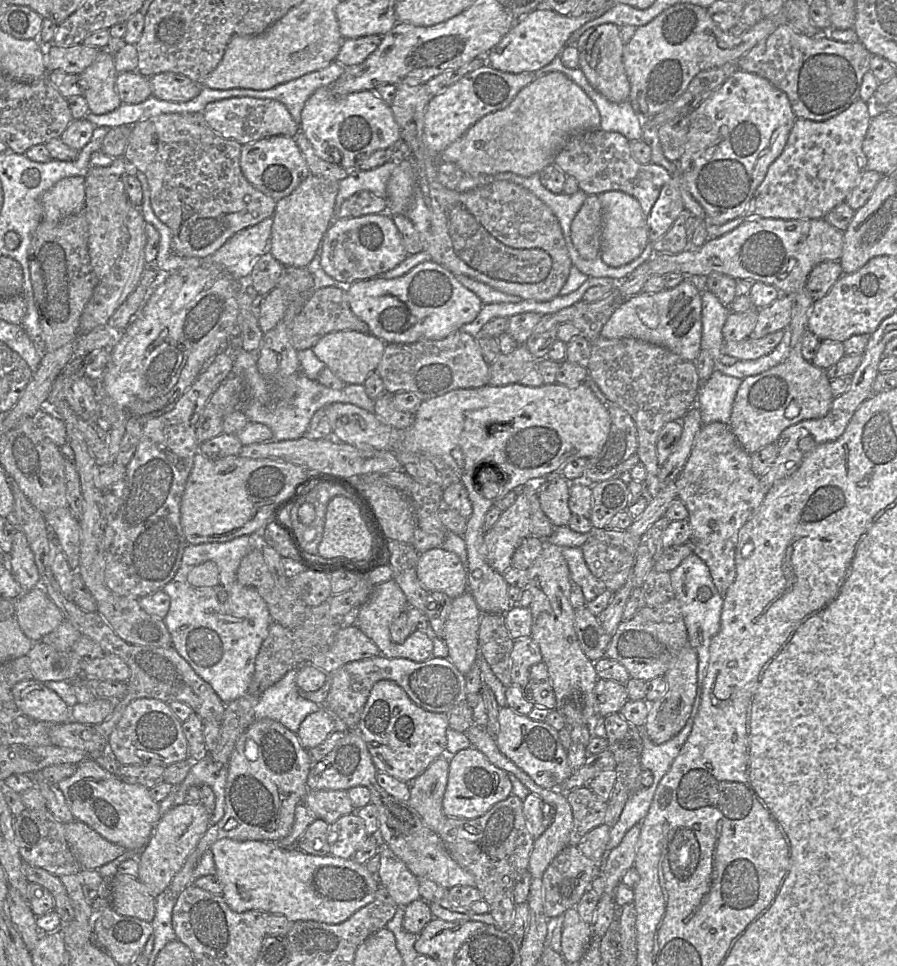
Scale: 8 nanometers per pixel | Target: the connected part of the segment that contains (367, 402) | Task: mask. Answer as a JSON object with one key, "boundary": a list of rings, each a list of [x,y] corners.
{"boundary":[[[242,347],[234,349],[231,353],[233,366],[230,374],[242,377],[251,390],[251,401],[243,411],[250,422],[260,423],[268,426],[273,438],[271,441],[294,440],[303,437],[308,430],[310,421],[316,411],[325,406],[339,402],[354,404],[364,410],[374,413],[374,401],[366,393],[365,387],[361,385],[346,385],[343,389],[330,389],[316,380],[311,380],[301,371],[296,379],[296,393],[290,401],[275,401],[275,385],[265,379],[258,371],[257,361],[259,352],[247,352]]]}

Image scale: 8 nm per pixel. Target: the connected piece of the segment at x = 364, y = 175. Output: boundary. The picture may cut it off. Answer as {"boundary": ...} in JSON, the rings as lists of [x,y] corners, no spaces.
{"boundary":[[[390,161],[371,170],[350,170],[347,177],[339,181],[339,190],[334,205],[335,218],[342,203],[359,191],[369,191],[386,199],[387,182],[397,163]]]}

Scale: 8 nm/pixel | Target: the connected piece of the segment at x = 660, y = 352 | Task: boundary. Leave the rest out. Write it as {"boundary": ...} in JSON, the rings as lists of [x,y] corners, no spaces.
{"boundary":[[[597,337],[591,341],[588,376],[596,383],[608,400],[626,410],[636,429],[636,454],[646,468],[645,495],[653,497],[659,492],[656,446],[660,430],[670,421],[681,421],[696,406],[700,387],[695,363],[682,359],[670,350],[635,338]]]}

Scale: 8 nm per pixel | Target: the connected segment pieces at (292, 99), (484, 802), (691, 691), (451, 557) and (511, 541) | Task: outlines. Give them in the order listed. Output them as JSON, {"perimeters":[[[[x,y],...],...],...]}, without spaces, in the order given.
{"perimeters":[[[[335,61],[324,69],[305,74],[268,90],[241,91],[239,96],[279,101],[285,105],[293,120],[300,126],[301,112],[307,99],[317,89],[331,86],[344,73],[345,69]]],[[[473,746],[449,757],[448,784],[442,801],[446,817],[474,819],[484,815],[494,804],[512,794],[509,773],[493,765]]],[[[689,644],[682,648],[671,661],[664,677],[667,680],[665,694],[650,703],[644,730],[654,744],[663,744],[677,735],[688,721],[697,691],[698,658]]],[[[442,548],[420,553],[416,573],[428,592],[443,592],[453,600],[467,591],[465,566],[456,554]]],[[[521,489],[515,502],[484,535],[485,558],[498,573],[504,575],[512,567],[512,557],[526,537],[530,536],[530,505],[526,490]]]]}

